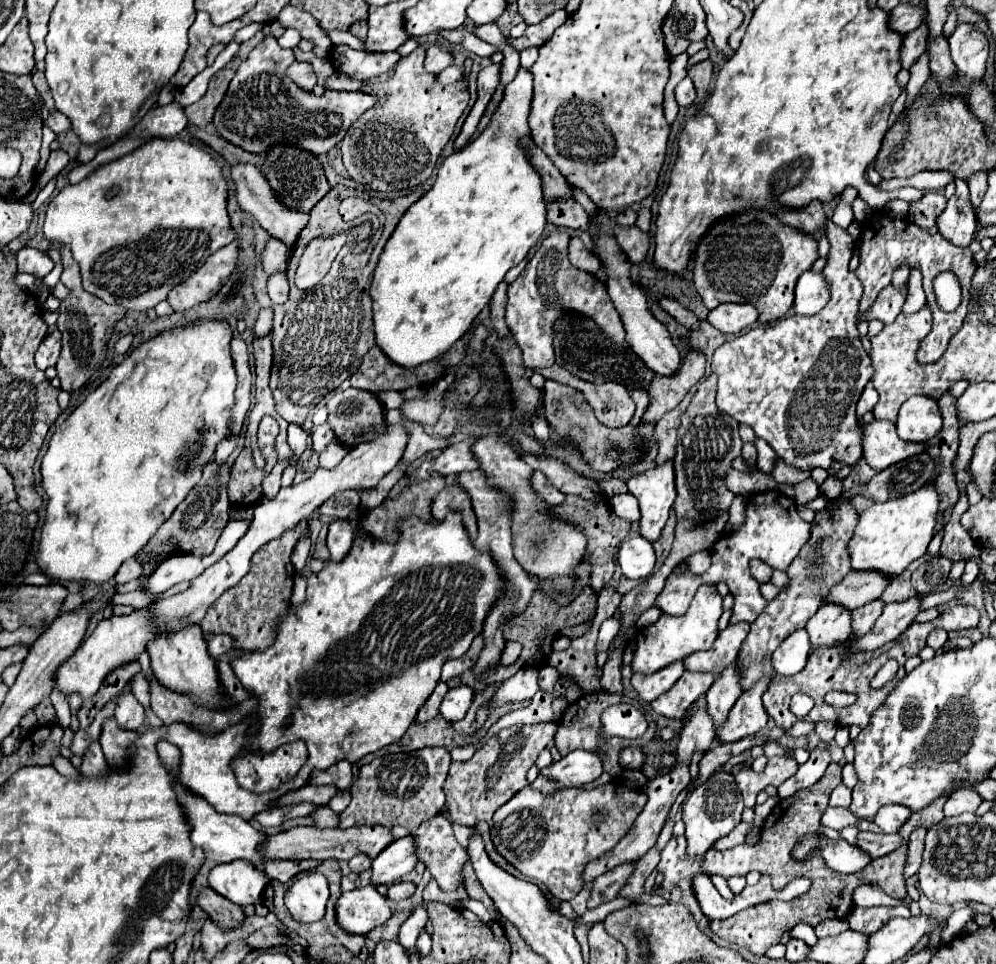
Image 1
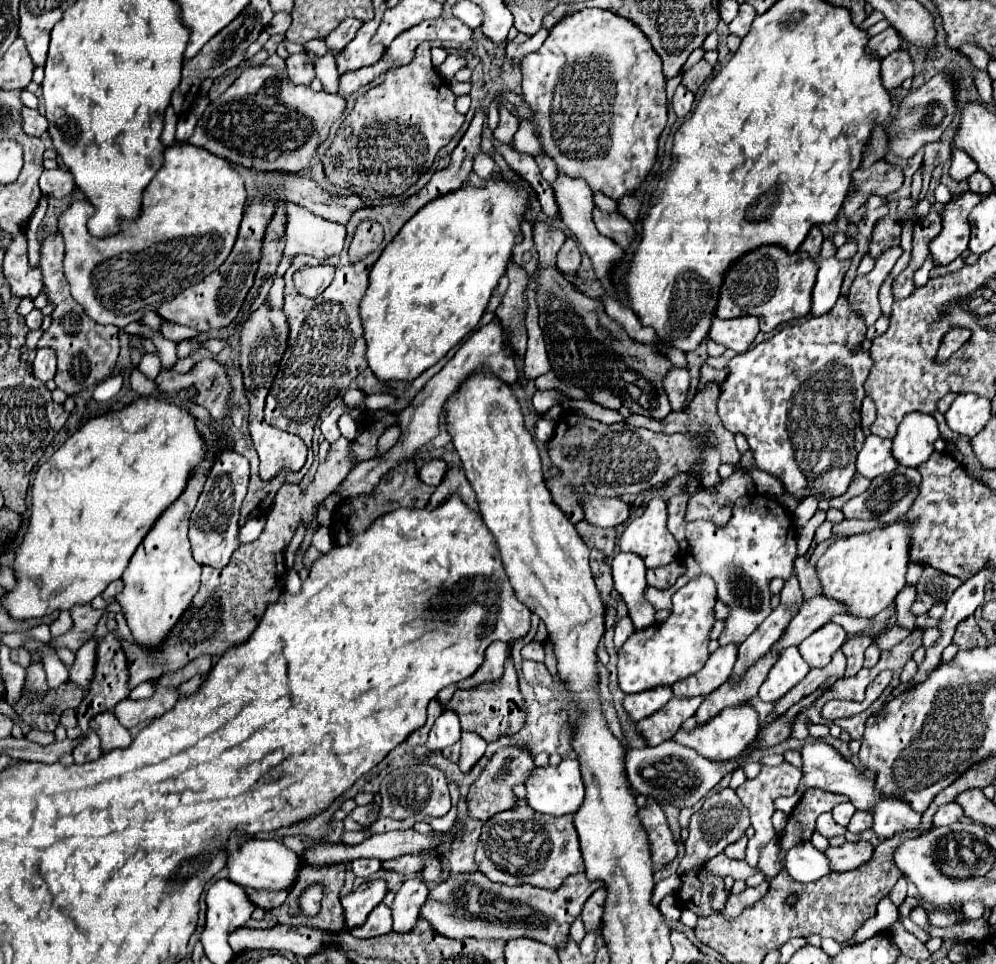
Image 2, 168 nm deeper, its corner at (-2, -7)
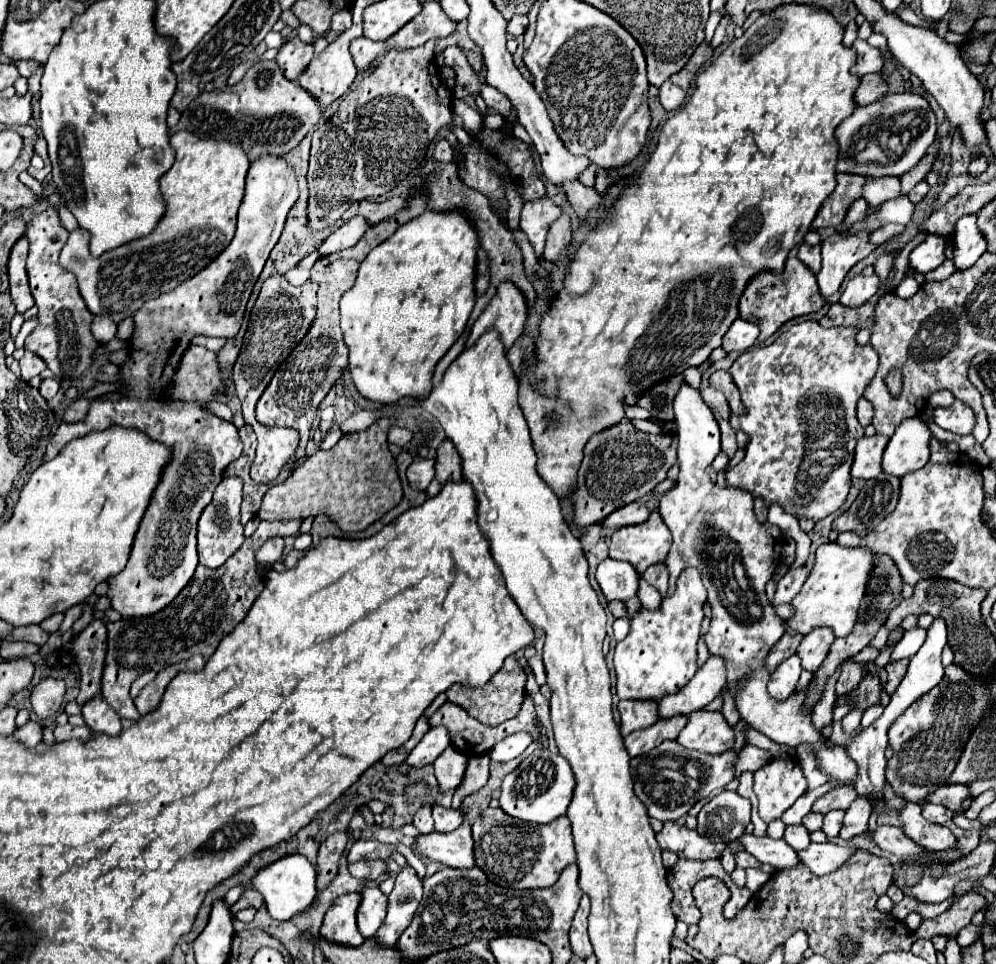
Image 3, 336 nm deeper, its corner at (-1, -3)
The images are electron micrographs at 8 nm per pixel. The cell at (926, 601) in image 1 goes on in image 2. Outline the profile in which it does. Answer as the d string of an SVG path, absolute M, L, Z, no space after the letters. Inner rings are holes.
M837 614L832 617L831 622L840 625L847 634L856 634L869 626L872 618L858 619L858 617Z

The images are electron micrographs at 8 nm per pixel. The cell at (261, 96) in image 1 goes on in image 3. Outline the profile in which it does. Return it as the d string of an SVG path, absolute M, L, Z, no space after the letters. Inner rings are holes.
M275 59L259 61L245 77L233 85L215 89L211 93L201 93L187 111L183 111L179 123L169 129L169 133L191 131L199 137L209 137L217 141L233 141L241 145L249 161L257 161L259 157L273 155L283 157L291 149L295 149L307 131L321 119L323 107L321 103L297 83L285 79Z

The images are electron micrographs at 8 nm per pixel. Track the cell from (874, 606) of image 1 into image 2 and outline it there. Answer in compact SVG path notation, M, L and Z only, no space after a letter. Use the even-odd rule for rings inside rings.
M856 637L844 643L842 653L846 655L846 671L844 677L854 677L864 663L864 651L872 645L872 637Z

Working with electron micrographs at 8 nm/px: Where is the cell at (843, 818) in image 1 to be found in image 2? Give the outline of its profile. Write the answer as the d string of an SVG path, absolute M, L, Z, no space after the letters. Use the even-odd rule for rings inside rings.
M822 813L816 821L816 831L824 837L834 837L834 835L844 835L846 829L842 829L840 825L834 825L834 819L830 813Z

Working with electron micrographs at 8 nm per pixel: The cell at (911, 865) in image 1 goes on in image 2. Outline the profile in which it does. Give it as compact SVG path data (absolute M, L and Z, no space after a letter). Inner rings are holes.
M904 877L898 879L898 883L892 887L892 891L890 891L888 897L890 897L892 903L898 905L898 907L904 903L904 899L906 899L906 879L904 879Z

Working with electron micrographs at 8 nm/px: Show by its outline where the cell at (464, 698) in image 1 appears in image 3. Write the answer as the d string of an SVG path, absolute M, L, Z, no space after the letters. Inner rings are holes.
M445 727L429 729L405 761L411 767L423 767L427 763L433 763L447 747L449 747L449 731Z

